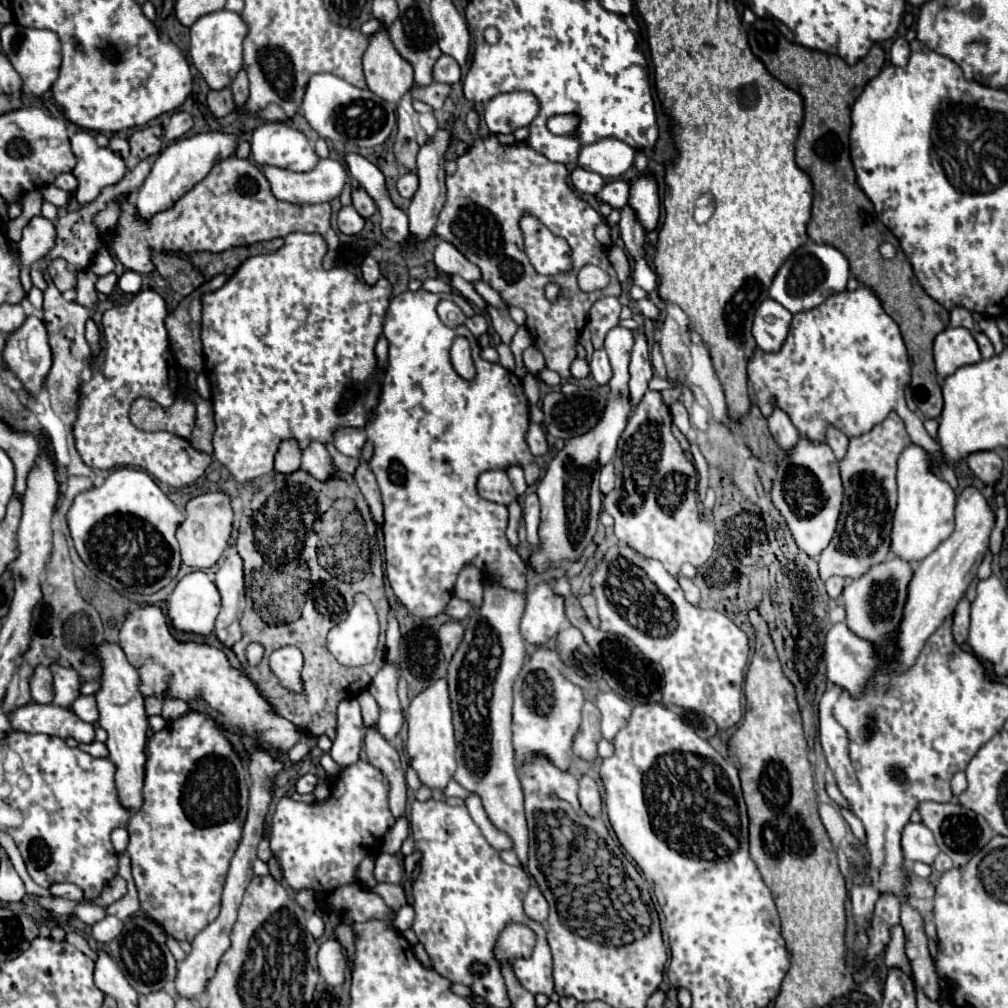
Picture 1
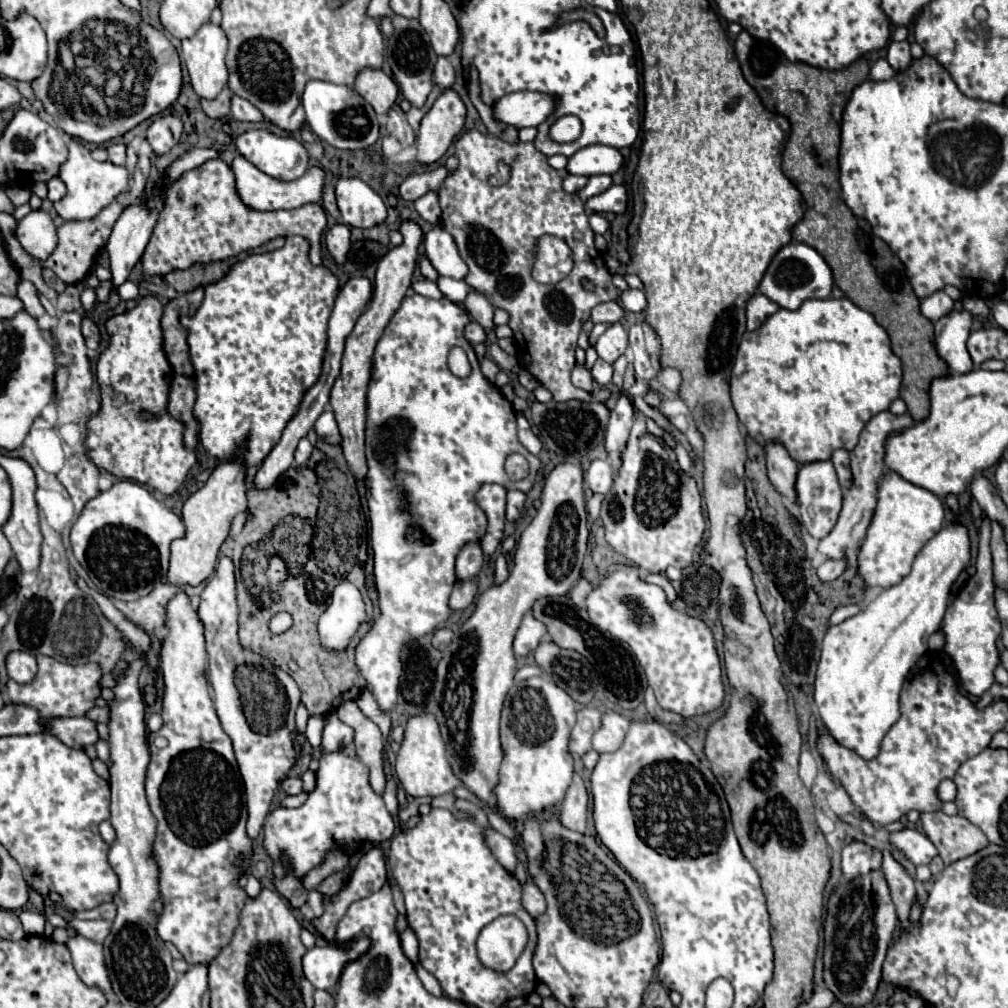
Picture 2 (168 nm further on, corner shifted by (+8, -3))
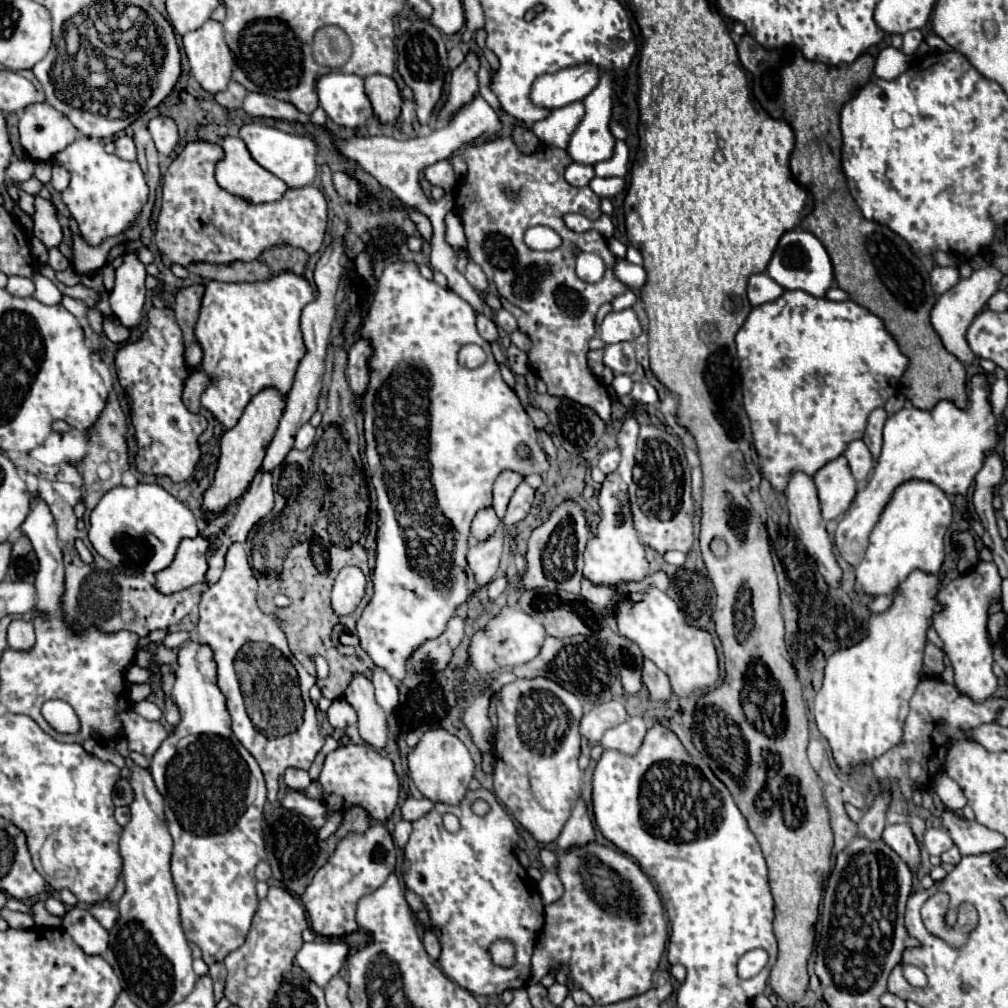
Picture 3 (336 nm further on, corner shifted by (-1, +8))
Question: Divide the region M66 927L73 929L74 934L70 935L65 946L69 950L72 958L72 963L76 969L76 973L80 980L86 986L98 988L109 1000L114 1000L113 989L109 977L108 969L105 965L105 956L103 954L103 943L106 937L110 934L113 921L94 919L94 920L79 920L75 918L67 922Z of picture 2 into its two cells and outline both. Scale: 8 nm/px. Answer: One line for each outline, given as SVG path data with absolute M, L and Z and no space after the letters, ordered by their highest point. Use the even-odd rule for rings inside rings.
M74 917L65 925L72 928L74 934L84 936L84 938L88 938L93 942L104 943L104 940L110 934L113 921L103 919L79 920Z
M72 934L65 946L69 950L72 963L80 980L86 986L98 988L109 1000L114 1000L108 969L105 965L103 943L93 942Z

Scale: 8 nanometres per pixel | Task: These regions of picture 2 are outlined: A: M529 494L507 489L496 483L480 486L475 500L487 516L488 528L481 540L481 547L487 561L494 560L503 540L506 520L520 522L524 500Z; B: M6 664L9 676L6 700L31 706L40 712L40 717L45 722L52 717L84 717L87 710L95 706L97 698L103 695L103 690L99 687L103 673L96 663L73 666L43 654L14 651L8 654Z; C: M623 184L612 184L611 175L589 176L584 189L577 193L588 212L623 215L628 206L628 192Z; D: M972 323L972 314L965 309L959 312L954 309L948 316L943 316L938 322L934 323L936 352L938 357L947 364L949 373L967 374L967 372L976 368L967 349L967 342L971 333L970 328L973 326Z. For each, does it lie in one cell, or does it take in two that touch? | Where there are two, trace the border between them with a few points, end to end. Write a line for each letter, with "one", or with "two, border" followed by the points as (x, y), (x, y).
A: two, border (507, 489), (505, 508), (505, 517), (507, 519)
B: two, border (35, 655), (36, 674), (30, 681), (19, 683), (9, 679)
C: two, border (611, 183), (601, 193), (593, 195), (585, 202)
D: one

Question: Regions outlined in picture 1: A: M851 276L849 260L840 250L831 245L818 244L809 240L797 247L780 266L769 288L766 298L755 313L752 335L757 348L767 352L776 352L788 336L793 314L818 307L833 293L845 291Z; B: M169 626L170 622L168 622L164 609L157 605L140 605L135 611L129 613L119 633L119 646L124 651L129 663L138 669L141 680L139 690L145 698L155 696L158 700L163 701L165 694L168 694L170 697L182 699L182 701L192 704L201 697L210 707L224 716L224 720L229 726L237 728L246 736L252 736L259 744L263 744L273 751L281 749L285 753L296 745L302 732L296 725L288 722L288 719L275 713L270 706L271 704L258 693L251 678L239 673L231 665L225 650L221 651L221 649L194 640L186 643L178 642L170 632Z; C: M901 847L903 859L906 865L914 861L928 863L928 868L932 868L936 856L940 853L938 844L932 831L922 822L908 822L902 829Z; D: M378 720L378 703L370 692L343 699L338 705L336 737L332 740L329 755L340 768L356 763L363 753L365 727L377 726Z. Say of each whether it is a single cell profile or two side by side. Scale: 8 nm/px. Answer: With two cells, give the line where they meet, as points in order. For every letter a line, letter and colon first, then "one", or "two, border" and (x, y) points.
A: two, border (769, 298), (777, 300), (792, 314)
B: one
C: one
D: two, border (357, 698), (360, 713), (364, 728)

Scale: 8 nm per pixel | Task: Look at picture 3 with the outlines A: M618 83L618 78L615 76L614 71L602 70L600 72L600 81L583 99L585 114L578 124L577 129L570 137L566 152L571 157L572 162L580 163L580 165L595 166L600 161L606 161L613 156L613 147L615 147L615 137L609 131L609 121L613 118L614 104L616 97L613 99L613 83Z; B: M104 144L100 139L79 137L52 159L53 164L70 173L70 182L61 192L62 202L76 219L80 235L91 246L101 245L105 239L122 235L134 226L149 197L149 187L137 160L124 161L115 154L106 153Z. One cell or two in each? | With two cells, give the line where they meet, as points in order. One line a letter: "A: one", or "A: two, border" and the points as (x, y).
A: one
B: one

